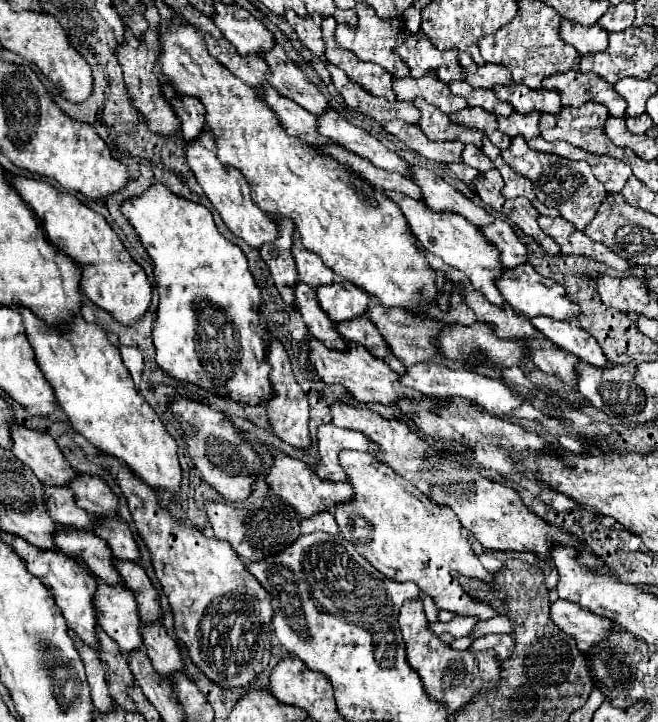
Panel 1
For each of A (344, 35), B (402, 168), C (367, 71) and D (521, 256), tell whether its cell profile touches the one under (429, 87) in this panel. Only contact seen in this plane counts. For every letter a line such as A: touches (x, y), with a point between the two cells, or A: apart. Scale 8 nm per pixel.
A: touches (401, 76)
B: apart
C: touches (393, 88)
D: apart

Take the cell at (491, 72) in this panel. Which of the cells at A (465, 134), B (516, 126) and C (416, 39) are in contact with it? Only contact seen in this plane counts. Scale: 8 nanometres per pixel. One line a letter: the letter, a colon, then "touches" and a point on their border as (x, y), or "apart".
A: apart
B: apart
C: touches (464, 70)

